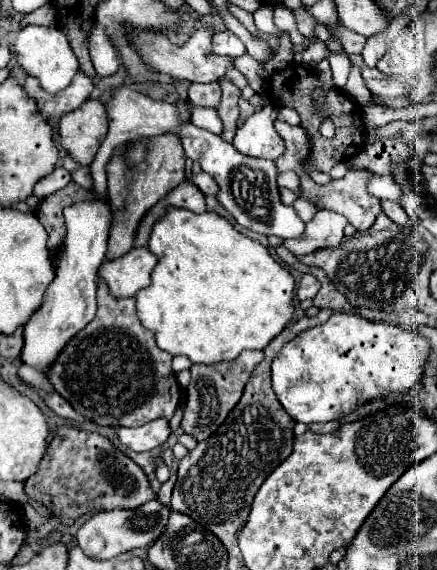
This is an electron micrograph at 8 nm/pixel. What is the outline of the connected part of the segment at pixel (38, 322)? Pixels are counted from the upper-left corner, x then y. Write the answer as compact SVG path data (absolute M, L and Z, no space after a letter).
M80 201L64 209L66 217L66 243L62 245L62 257L56 267L56 277L44 293L42 305L34 311L24 327L24 349L20 353L22 363L38 369L44 377L56 363L68 341L84 329L96 315L96 279L98 267L106 257L108 231L112 225L112 207L106 201Z

